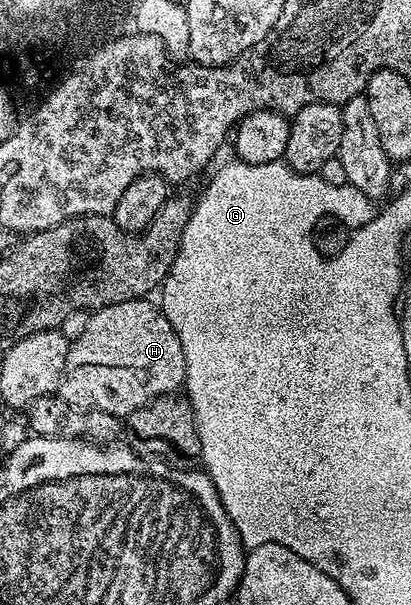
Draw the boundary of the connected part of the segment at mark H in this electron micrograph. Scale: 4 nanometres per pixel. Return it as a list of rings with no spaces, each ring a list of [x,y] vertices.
[[[128,300],[118,305],[103,307],[101,311],[91,312],[90,325],[86,325],[86,333],[71,340],[66,357],[66,369],[58,393],[75,407],[104,411],[110,417],[127,417],[161,395],[179,392],[185,386],[187,377],[182,341],[163,310],[152,301],[144,306],[140,300]]]

